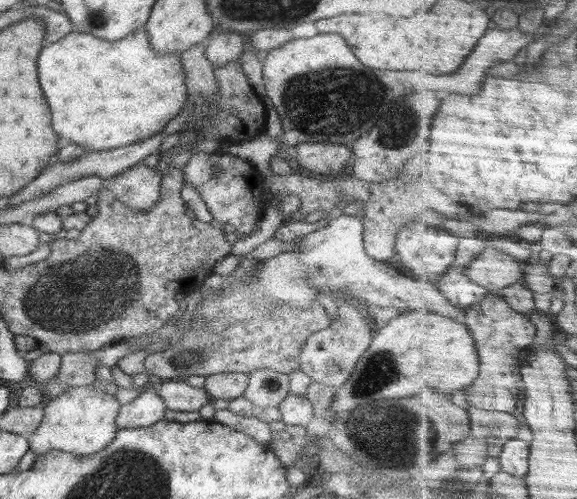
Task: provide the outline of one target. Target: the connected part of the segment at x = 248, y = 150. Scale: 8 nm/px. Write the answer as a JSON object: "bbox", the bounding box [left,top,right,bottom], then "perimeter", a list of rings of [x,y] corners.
{"bbox":[221,134,279,177],"perimeter":[[[256,134],[250,140],[242,140],[236,143],[222,142],[221,150],[242,160],[247,160],[256,167],[264,177],[273,175],[269,162],[279,151],[279,142],[266,134]]]}

